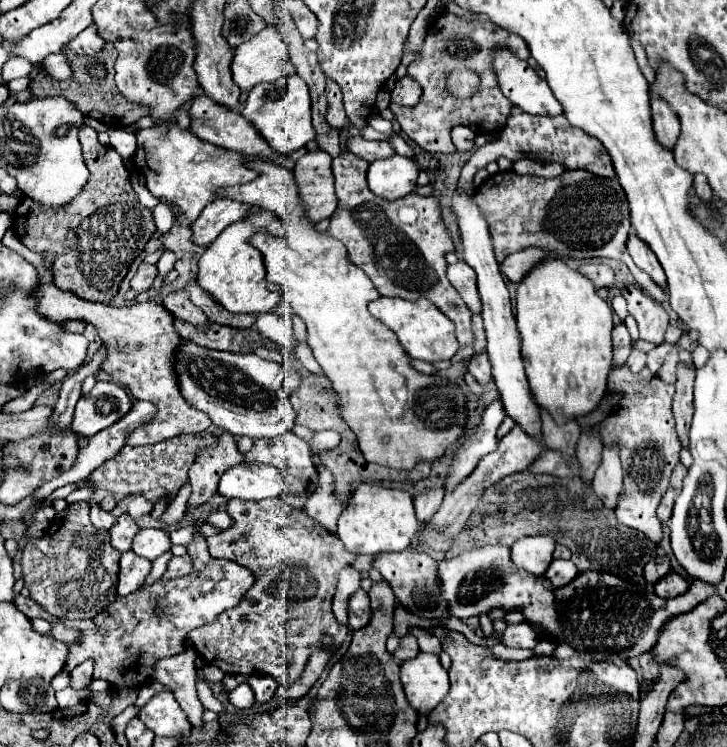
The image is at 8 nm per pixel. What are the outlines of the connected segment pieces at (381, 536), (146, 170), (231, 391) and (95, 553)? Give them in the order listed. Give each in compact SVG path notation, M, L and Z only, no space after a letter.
M359 483L351 493L347 509L337 521L337 537L351 553L375 555L381 551L399 551L409 547L411 537L419 529L413 509L413 497L405 489L381 487L375 483Z
M177 125L139 129L137 143L139 147L133 161L143 173L147 189L155 197L169 201L181 209L183 217L175 221L177 225L191 225L205 209L205 205L217 199L217 193L221 189L249 183L259 175L247 167L247 163L253 161L251 157L201 141L191 131L181 131Z
M191 341L181 345L175 361L175 371L179 373L179 387L183 397L197 409L203 409L211 421L233 433L235 437L251 437L251 439L271 439L279 437L285 431L291 431L295 425L295 409L291 407L289 393L283 387L283 367L273 361L265 361L255 353L229 353L229 351L211 351L207 347L199 347Z
M85 501L67 505L65 511L55 515L53 525L41 539L31 539L23 551L23 579L31 593L31 599L45 611L59 619L93 619L101 611L101 605L109 605L117 599L117 575L121 553L111 547L109 531L97 529L89 521L89 505Z

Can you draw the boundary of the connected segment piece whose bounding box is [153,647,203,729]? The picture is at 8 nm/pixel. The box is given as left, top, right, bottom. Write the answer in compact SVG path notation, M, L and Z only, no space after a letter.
M187 647L173 657L163 657L163 661L153 667L153 681L171 689L171 693L187 713L191 725L199 729L203 725L203 705L197 699L195 691L195 659L197 653L193 647Z

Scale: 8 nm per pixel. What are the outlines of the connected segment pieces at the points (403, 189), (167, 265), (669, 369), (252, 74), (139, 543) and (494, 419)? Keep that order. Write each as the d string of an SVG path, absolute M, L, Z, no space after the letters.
M395 153L387 159L377 159L369 165L367 183L375 195L393 201L415 191L417 175L419 167L415 159Z
M165 250L159 261L157 262L156 266L158 269L159 274L162 275L163 281L166 275L174 269L174 265L177 261L176 255L171 250Z
M673 345L673 351L667 353L665 357L665 363L661 365L661 369L657 371L657 377L669 385L675 383L675 365L677 365L677 355L679 355L679 349L677 345Z
M267 25L255 37L235 47L231 63L233 81L243 91L251 91L257 83L263 81L275 83L285 75L283 63L287 59L287 43L275 27Z
M139 529L139 533L133 539L133 551L149 561L153 561L155 557L163 555L165 551L169 551L171 541L169 541L169 533L161 531L161 529Z
M501 399L489 403L481 415L481 423L463 439L459 449L451 457L451 467L445 477L445 491L453 491L463 479L467 479L477 467L479 459L497 449L495 433L507 417Z

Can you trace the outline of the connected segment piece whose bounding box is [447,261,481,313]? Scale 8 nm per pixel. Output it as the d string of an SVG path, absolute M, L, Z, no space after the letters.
M457 261L457 263L449 265L447 277L449 277L451 285L463 297L467 307L471 309L471 313L481 313L481 299L479 299L479 293L477 293L475 271L465 261Z

